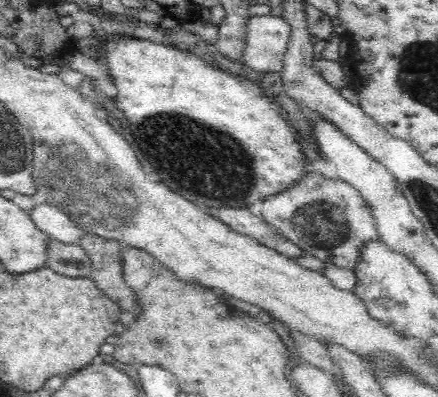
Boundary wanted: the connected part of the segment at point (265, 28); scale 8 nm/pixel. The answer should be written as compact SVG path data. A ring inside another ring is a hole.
M249 16L244 44L238 55L239 62L243 67L251 67L259 73L281 72L289 35L288 27L281 16Z

